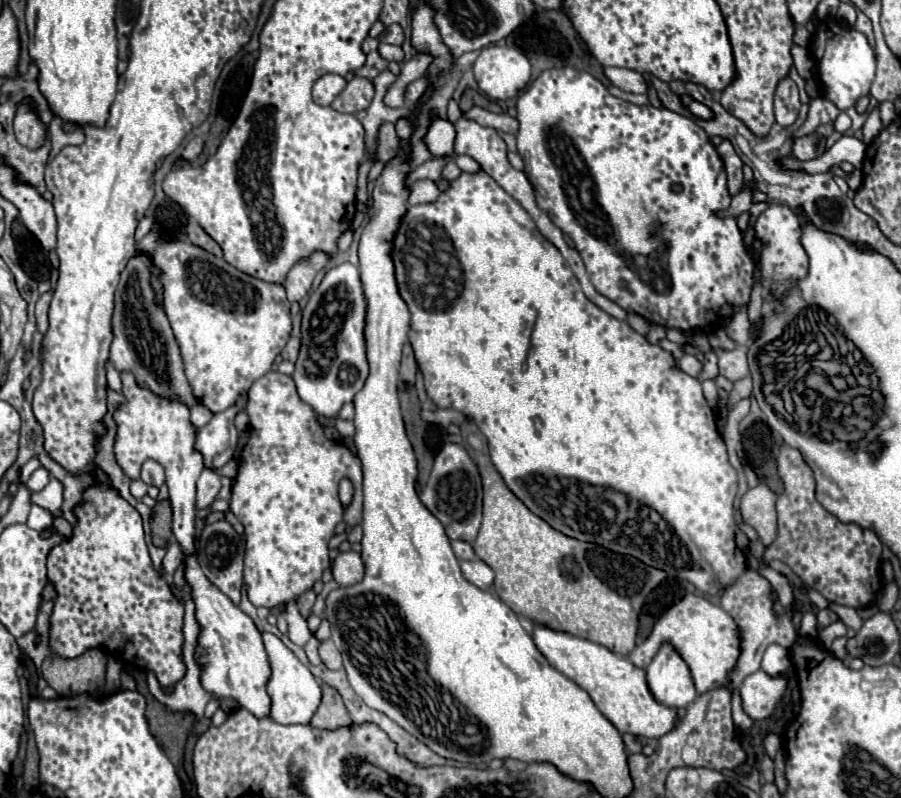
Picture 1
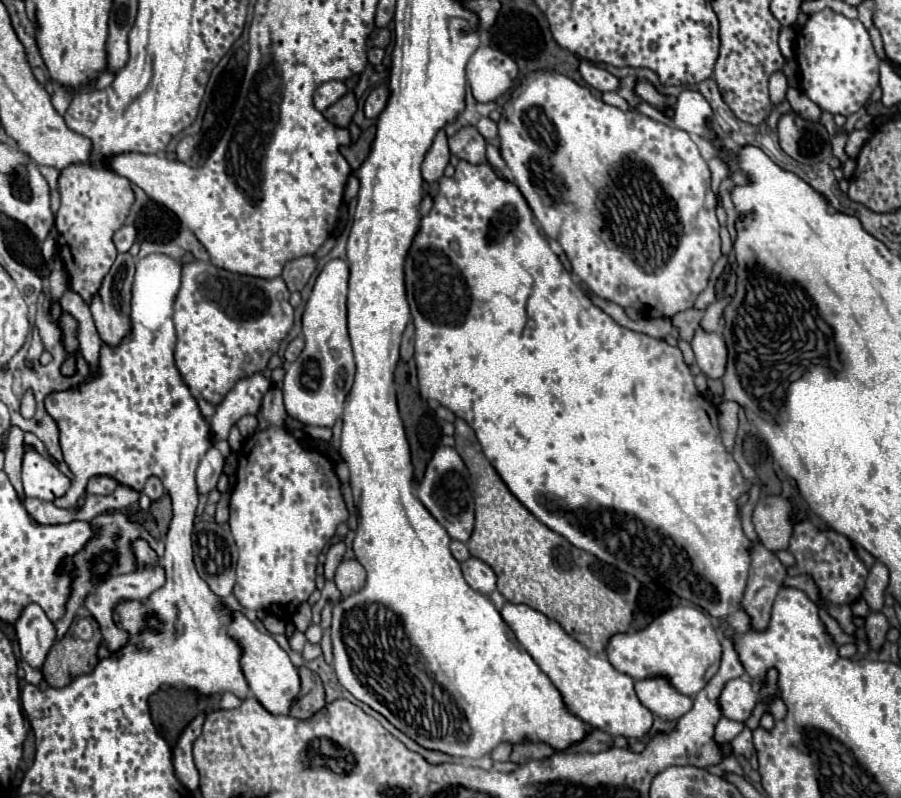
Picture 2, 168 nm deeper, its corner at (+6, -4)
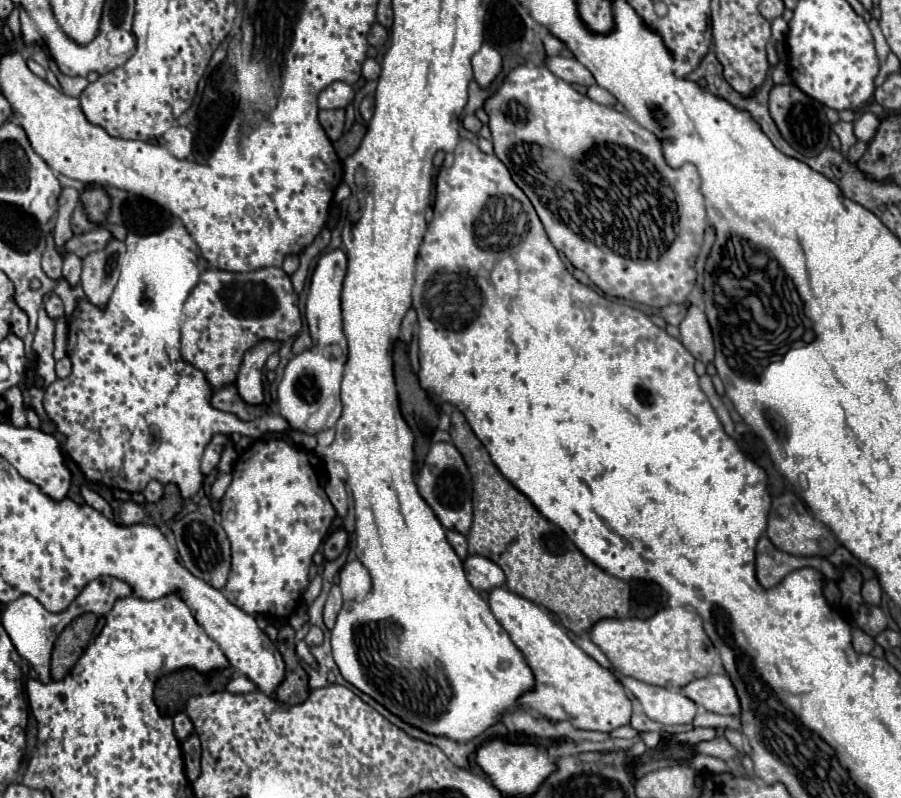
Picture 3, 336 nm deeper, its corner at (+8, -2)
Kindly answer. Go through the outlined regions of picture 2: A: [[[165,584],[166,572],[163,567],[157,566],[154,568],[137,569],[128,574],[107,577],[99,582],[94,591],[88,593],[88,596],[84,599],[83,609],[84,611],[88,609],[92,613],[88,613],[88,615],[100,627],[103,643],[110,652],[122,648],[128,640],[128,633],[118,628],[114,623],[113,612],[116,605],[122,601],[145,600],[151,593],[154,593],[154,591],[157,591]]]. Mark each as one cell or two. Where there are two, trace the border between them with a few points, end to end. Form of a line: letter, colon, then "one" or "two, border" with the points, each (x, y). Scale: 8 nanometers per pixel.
A: one

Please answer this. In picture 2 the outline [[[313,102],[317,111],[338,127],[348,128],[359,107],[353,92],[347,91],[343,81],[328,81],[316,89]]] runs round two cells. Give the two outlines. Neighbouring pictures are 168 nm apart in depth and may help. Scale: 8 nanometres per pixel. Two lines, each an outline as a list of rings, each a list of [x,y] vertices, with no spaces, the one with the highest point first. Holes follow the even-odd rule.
[[[328,81],[316,89],[313,102],[317,111],[325,111],[333,103],[347,94],[347,86],[343,81]]]
[[[347,92],[337,103],[326,108],[322,114],[330,123],[334,123],[338,127],[348,128],[358,107],[359,100],[355,98],[353,92]]]

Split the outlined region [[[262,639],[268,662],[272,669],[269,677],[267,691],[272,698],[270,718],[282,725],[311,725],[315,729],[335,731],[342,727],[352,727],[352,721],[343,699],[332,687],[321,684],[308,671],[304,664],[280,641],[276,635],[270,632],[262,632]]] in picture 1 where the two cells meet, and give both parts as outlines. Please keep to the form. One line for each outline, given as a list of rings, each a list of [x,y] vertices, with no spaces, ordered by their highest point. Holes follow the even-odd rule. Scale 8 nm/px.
[[[262,632],[262,639],[272,669],[267,686],[268,694],[272,698],[269,717],[282,725],[310,725],[316,710],[320,707],[323,694],[321,682],[314,678],[314,675],[308,671],[308,667],[304,667],[304,664],[276,635]]]
[[[321,684],[322,697],[320,707],[316,710],[316,715],[312,718],[310,725],[315,729],[335,731],[342,727],[352,727],[352,721],[343,699],[332,687]]]

